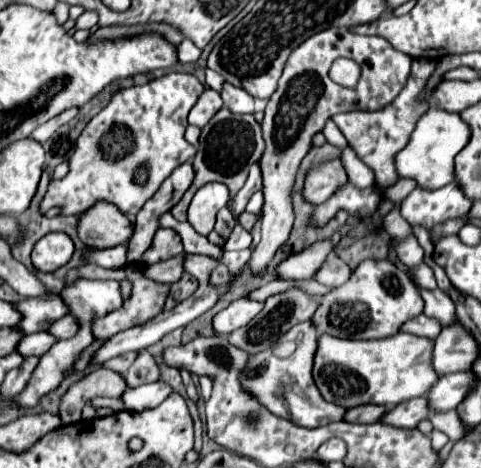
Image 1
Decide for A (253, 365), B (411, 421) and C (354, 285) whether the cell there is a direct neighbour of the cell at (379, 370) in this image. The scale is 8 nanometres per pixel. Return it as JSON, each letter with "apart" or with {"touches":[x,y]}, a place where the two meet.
{"A":{"touches":[314,381]},"B":{"touches":[406,400]},"C":{"touches":[358,339]}}

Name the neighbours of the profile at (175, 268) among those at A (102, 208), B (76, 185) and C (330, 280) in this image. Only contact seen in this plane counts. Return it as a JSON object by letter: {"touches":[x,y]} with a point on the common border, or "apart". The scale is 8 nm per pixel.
{"A":"apart","B":"apart","C":"apart"}

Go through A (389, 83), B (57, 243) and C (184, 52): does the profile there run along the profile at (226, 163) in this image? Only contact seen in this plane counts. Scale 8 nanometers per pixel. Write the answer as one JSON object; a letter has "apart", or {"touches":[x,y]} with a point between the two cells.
{"A":{"touches":[263,141]},"B":"apart","C":"apart"}

